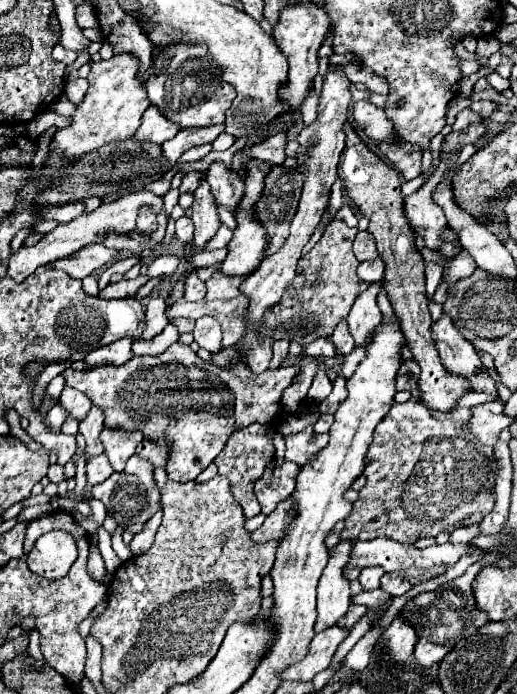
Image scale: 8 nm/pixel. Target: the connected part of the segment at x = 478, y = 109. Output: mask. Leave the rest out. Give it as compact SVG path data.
M476 101L476 103L470 105L470 109L472 109L474 113L478 113L480 117L488 119L498 107L496 107L496 103L492 103L492 101Z

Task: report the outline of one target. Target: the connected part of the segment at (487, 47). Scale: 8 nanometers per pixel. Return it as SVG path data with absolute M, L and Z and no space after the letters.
M481 37L477 41L479 57L490 57L500 49L500 42L496 38Z

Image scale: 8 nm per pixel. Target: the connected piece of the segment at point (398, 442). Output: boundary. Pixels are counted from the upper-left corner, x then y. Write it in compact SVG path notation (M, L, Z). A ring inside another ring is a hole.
M410 399L406 403L394 403L390 413L378 423L378 427L374 429L374 439L368 447L368 453L366 453L366 469L364 469L364 477L366 477L366 485L360 489L360 499L354 503L354 509L350 513L350 517L346 519L346 527L342 531L342 539L350 539L350 541L370 541L370 539L376 539L376 537L390 537L394 541L400 541L404 545L408 543L416 543L418 539L422 537L436 537L438 533L446 531L446 529L458 529L458 527L466 527L468 523L480 523L494 507L494 481L496 481L496 469L498 469L498 461L494 457L494 449L492 447L486 447L482 443L478 443L478 439L466 431L466 427L460 427L458 423L450 421L450 419L444 419L444 421L438 421L430 415L430 411L426 407L422 407L422 403ZM472 517L478 517L478 521L468 521Z

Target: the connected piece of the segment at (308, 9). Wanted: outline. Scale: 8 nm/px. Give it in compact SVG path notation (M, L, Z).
M298 3L290 5L280 11L280 19L272 29L272 37L276 39L280 51L284 53L290 71L288 71L288 83L282 85L282 101L288 101L292 109L298 109L302 101L306 99L312 79L318 73L318 49L326 41L330 33L330 17L326 15L324 7L312 5L312 3Z

